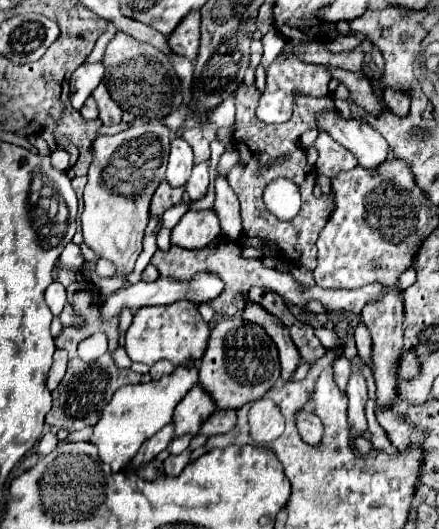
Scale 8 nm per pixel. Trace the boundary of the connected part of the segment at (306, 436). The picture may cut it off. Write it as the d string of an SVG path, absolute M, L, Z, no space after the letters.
M300 411L296 421L298 421L298 431L300 431L300 437L304 439L304 443L318 445L320 439L322 439L322 433L324 433L324 427L322 427L320 419L312 413Z

